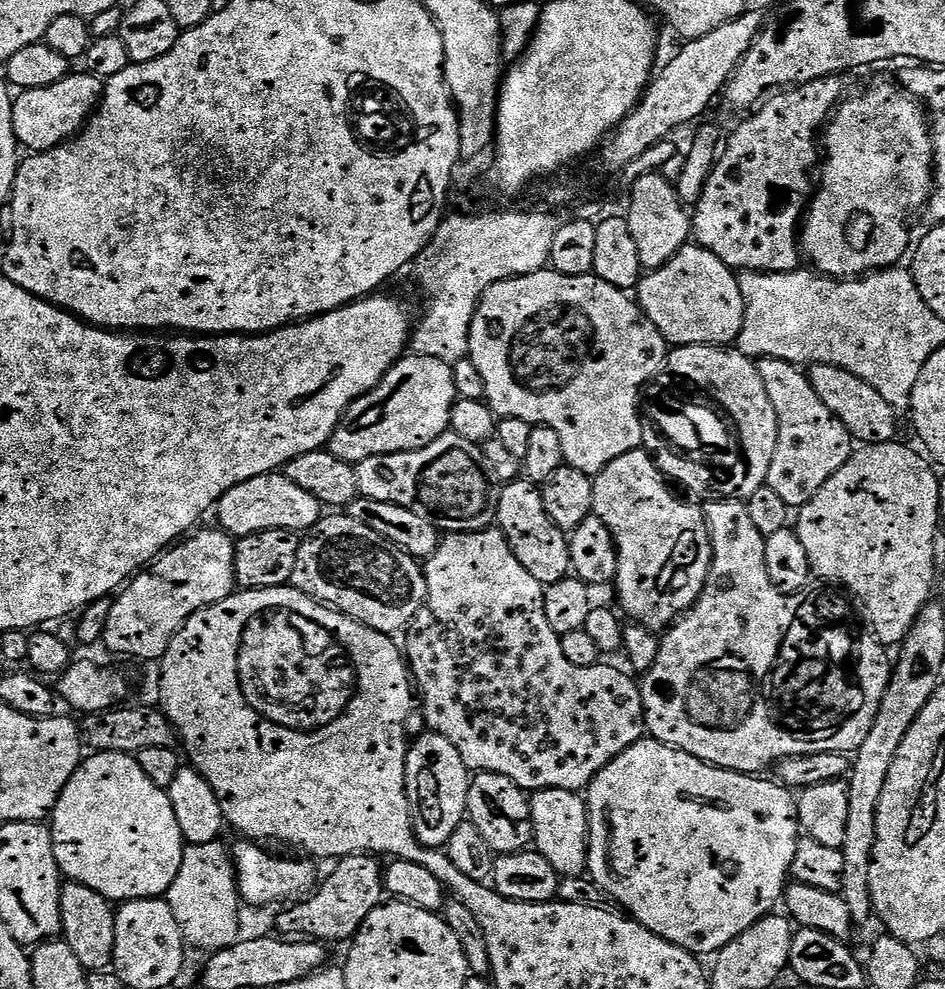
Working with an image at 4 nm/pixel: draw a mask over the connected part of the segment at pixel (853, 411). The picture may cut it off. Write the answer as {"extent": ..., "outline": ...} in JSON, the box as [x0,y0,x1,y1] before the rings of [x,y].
{"extent":[807,364,897,445],"outline":[[[813,364],[807,377],[818,396],[822,398],[822,402],[826,402],[826,406],[843,422],[849,434],[861,445],[891,444],[897,439],[897,409],[892,407],[889,400],[882,398],[882,394],[878,394],[874,386],[870,386],[848,369],[833,364]]]}

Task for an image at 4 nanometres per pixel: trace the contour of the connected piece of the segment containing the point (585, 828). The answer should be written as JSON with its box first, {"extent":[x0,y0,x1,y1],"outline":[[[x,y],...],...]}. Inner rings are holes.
{"extent":[531,790,590,877],"outline":[[[542,790],[531,793],[534,848],[554,866],[560,877],[584,876],[588,872],[590,825],[585,797],[570,790]]]}

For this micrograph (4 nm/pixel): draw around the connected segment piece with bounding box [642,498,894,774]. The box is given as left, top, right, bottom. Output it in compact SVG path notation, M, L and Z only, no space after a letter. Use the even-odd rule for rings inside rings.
M720 498L709 504L712 505L707 505L706 515L712 530L712 569L708 582L700 599L663 633L658 662L654 662L654 666L642 680L644 722L651 739L677 748L680 752L714 765L715 768L745 774L763 773L763 768L768 768L771 764L772 767L779 765L781 760L786 760L789 756L809 756L823 752L855 753L856 749L862 746L862 742L866 742L866 734L870 734L870 726L874 726L874 718L888 689L888 681L892 679L894 668L890 660L888 664L888 656L884 653L887 652L885 645L876 639L871 627L862 619L861 613L852 612L853 601L847 595L839 596L835 587L812 586L803 592L791 594L779 592L774 582L770 582L770 574L766 572L766 537L758 530L758 526L754 526L747 503Z

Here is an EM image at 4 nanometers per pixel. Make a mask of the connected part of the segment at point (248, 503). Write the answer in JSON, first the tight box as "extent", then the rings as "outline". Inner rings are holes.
{"extent":[214,471,322,538],"outline":[[[275,471],[234,486],[234,490],[227,492],[214,505],[214,516],[220,519],[219,527],[233,538],[262,530],[290,530],[304,534],[322,519],[322,505],[318,498],[314,498],[314,494],[306,494],[302,486]]]}

